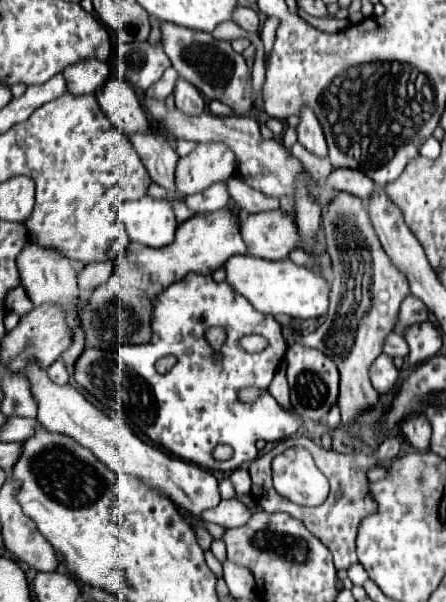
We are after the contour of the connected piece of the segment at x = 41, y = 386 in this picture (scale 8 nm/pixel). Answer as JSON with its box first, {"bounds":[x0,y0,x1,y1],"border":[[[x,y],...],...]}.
{"bounds":[26,359,220,515],"border":[[[28,359],[26,365],[26,377],[30,381],[32,397],[38,405],[38,421],[48,427],[48,431],[58,431],[64,435],[74,437],[80,445],[88,447],[104,465],[108,465],[116,473],[132,473],[144,479],[148,485],[158,487],[164,495],[168,495],[176,505],[192,511],[194,515],[200,515],[204,509],[210,509],[220,503],[218,493],[218,479],[204,467],[198,467],[194,463],[182,461],[178,457],[168,455],[154,443],[142,441],[132,433],[132,429],[118,419],[112,419],[110,415],[96,409],[80,391],[76,391],[72,385],[56,385],[48,379],[46,369],[36,363],[36,359]]]}

